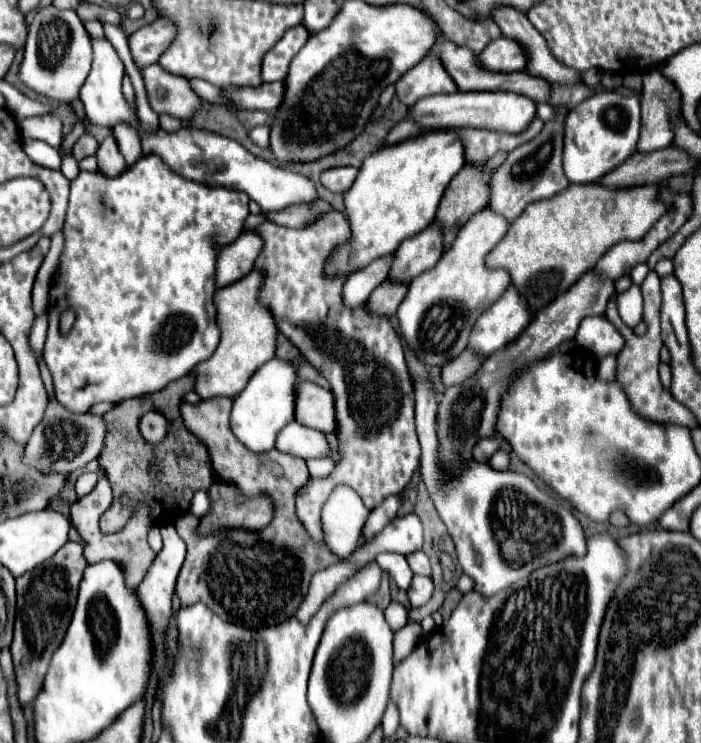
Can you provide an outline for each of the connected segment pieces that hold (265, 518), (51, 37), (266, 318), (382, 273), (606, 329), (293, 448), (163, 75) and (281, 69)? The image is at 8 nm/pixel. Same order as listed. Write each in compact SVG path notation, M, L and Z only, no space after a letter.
M214 483L208 497L210 509L200 521L198 535L210 535L224 529L260 531L272 521L270 499L246 499L228 483Z
M52 5L40 9L34 21L30 23L28 41L24 47L24 59L18 71L20 81L30 91L66 103L68 109L72 109L72 101L80 97L80 87L84 85L90 69L92 69L92 43L76 11L60 11Z
M250 271L242 281L236 281L214 295L216 325L220 327L220 343L214 355L194 367L194 391L200 399L234 397L248 383L250 375L266 361L274 357L276 349L276 325L268 309L258 303L258 289L262 285L262 273Z
M390 255L376 259L370 265L366 265L364 269L352 273L342 287L344 305L348 309L364 305L366 299L370 297L370 293L374 291L374 287L378 287L386 279L388 269L390 269Z
M586 317L578 327L576 341L580 347L590 351L596 359L602 359L610 353L618 353L624 347L624 337L606 317Z
M290 421L276 435L276 449L308 459L308 457L324 457L330 455L330 447L320 431L314 431L298 421Z
M159 63L141 71L148 99L152 109L160 113L170 113L180 119L188 119L198 109L198 95L190 89L186 79L170 75Z
M298 25L284 33L284 37L264 55L262 61L262 79L264 81L282 81L286 77L290 59L302 49L308 39L308 31Z

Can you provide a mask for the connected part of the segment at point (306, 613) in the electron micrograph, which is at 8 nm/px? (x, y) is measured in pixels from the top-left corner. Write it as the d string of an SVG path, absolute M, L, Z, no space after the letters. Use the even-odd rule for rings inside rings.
M340 561L338 565L332 565L324 571L318 571L310 583L310 591L306 595L306 599L302 601L302 605L296 611L296 619L300 623L308 623L312 619L312 615L318 611L320 603L326 601L338 587L338 583L344 583L358 567Z

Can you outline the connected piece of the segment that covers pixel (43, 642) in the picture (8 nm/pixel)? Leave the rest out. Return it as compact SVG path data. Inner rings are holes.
M68 541L52 559L38 565L34 571L16 579L16 593L18 593L18 609L16 609L16 625L14 625L14 641L12 641L12 661L16 673L16 687L18 699L22 705L32 703L36 693L42 687L44 675L48 671L48 663L52 653L60 647L68 619L72 617L78 583L86 569L86 559L82 557L82 545ZM62 557L62 559L60 559ZM60 581L74 581L74 589L60 587Z

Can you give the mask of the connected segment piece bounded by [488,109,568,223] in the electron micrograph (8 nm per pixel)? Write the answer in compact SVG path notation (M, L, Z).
M558 109L558 119L552 123L546 123L542 129L542 135L538 139L532 139L530 143L524 143L522 147L514 149L506 161L494 169L490 175L490 201L488 209L502 215L508 223L512 223L526 205L550 199L564 191L568 187L568 179L562 171L562 123L564 123L566 109Z

